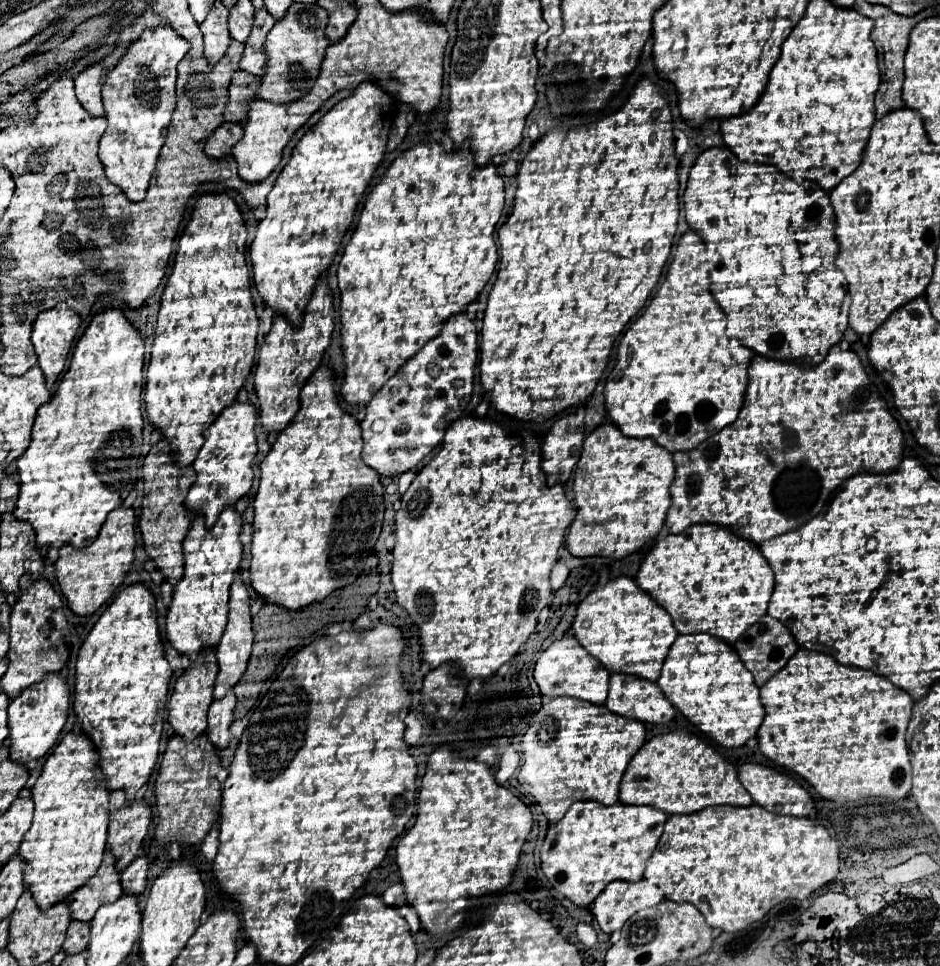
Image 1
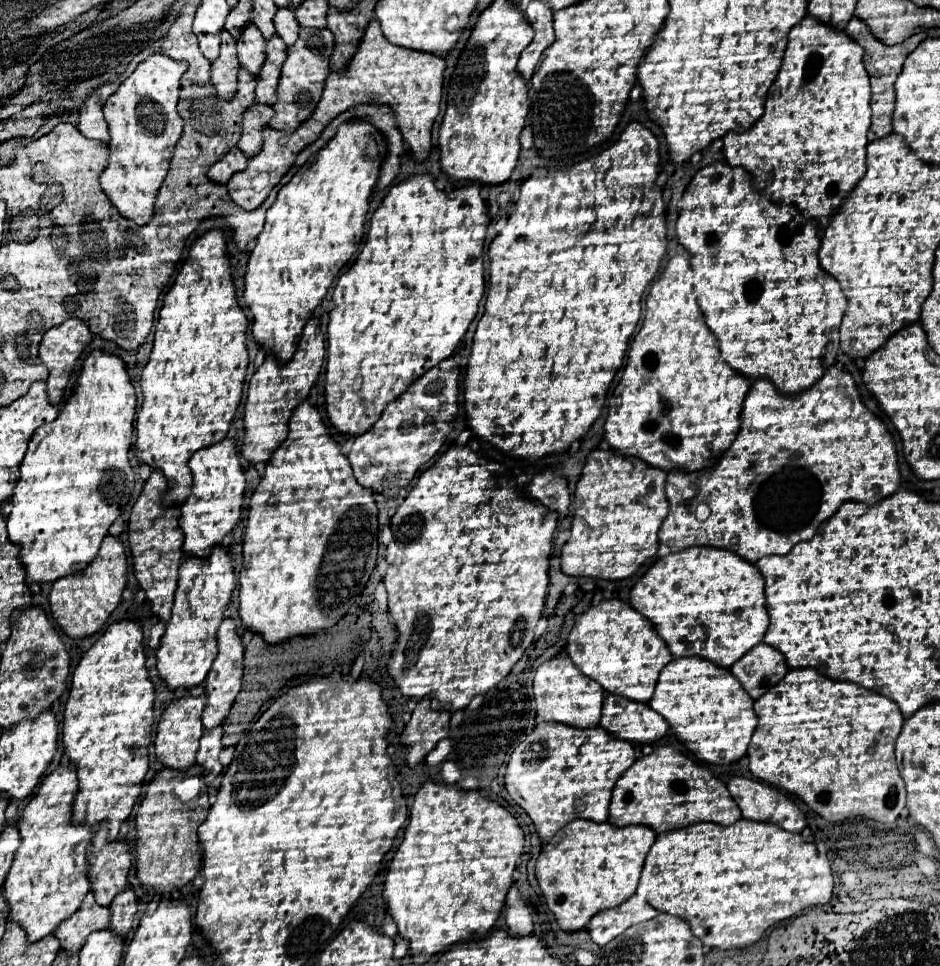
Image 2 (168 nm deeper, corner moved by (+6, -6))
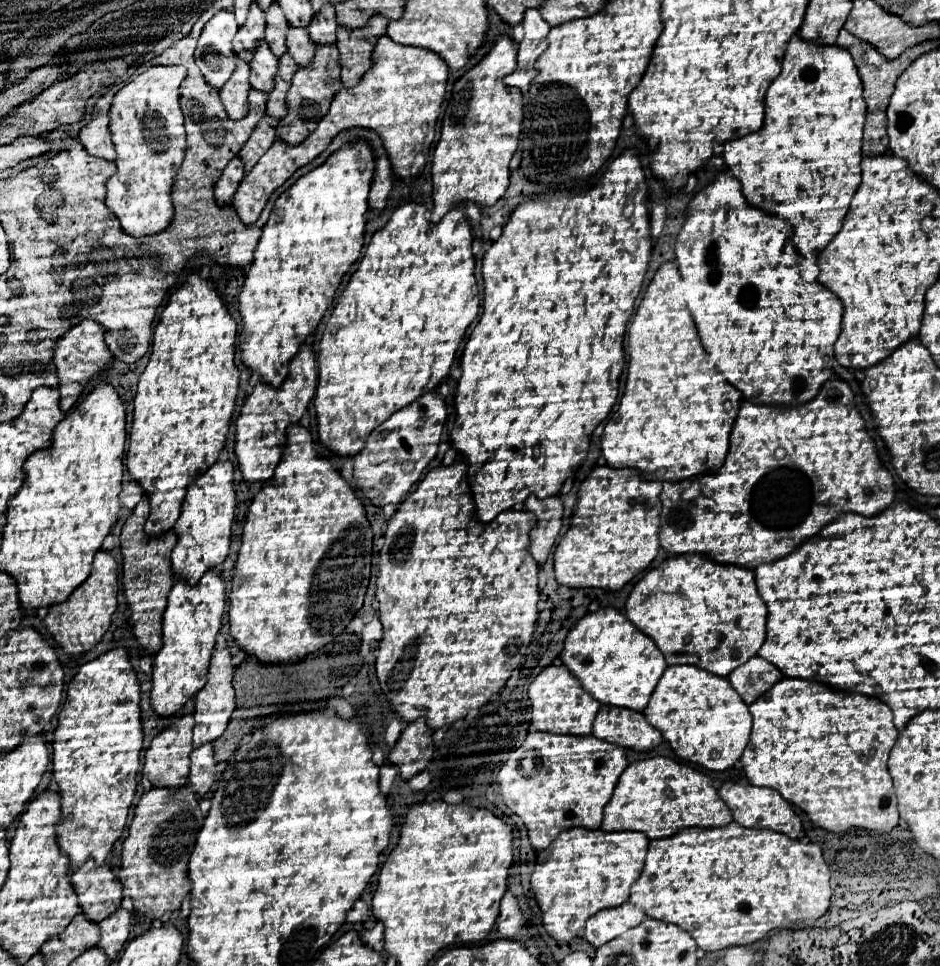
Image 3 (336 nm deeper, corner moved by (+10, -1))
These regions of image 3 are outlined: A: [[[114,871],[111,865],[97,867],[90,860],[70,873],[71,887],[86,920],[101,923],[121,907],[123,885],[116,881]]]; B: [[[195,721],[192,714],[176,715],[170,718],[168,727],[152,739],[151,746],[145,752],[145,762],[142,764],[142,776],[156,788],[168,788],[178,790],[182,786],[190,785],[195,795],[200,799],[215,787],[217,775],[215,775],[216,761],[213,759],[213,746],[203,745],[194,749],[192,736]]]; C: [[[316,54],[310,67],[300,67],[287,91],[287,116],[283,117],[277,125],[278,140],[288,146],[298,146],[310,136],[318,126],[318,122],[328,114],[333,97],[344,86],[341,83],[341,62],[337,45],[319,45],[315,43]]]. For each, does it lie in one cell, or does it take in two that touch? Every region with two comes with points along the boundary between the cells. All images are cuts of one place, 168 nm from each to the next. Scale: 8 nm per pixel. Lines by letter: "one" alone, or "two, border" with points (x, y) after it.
A: one
B: two, border (193, 748), (189, 755), (188, 784)
C: one

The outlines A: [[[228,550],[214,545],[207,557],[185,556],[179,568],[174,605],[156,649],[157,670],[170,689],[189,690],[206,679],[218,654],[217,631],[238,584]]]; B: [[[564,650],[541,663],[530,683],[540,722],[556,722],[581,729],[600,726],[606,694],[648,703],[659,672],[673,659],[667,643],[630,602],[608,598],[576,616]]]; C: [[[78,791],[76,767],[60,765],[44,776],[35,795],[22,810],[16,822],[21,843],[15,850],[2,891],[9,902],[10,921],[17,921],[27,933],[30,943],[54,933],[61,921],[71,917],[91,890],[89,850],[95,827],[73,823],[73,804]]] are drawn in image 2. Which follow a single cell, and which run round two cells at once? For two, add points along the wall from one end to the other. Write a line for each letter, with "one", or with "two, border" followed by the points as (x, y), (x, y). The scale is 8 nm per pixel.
A: one
B: two, border (565, 649), (570, 660), (587, 677), (592, 678), (606, 693)
C: one

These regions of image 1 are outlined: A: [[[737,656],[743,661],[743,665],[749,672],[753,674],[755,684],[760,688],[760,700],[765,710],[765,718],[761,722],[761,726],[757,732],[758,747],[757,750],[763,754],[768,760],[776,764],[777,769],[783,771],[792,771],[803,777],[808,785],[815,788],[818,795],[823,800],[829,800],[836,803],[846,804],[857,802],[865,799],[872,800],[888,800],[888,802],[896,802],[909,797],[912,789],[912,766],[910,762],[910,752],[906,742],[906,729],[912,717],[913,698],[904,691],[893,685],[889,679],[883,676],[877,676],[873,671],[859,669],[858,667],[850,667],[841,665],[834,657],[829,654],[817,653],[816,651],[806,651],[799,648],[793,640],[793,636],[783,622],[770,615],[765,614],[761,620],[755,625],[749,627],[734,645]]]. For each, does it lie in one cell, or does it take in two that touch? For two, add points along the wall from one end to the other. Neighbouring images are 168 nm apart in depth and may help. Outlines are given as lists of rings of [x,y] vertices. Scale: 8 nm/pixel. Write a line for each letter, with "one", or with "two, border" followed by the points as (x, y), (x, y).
A: two, border (800, 648), (781, 668), (761, 688)

